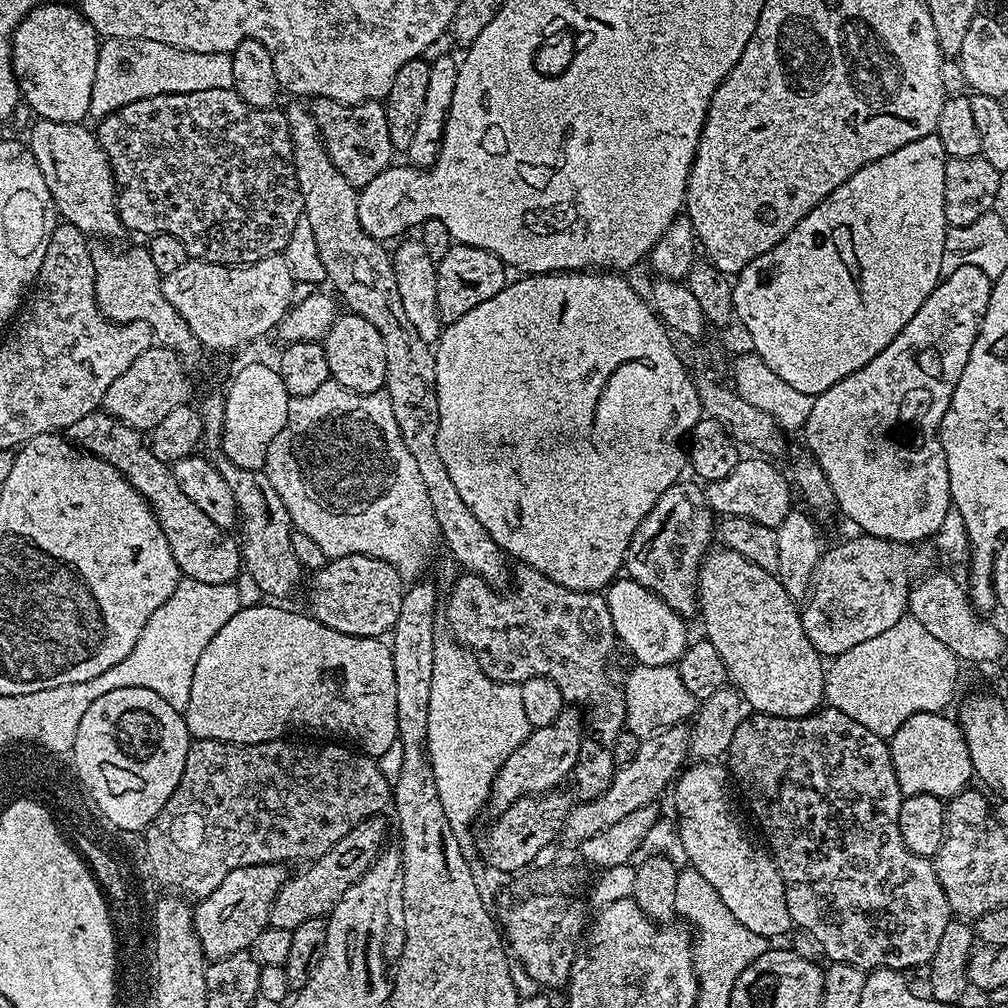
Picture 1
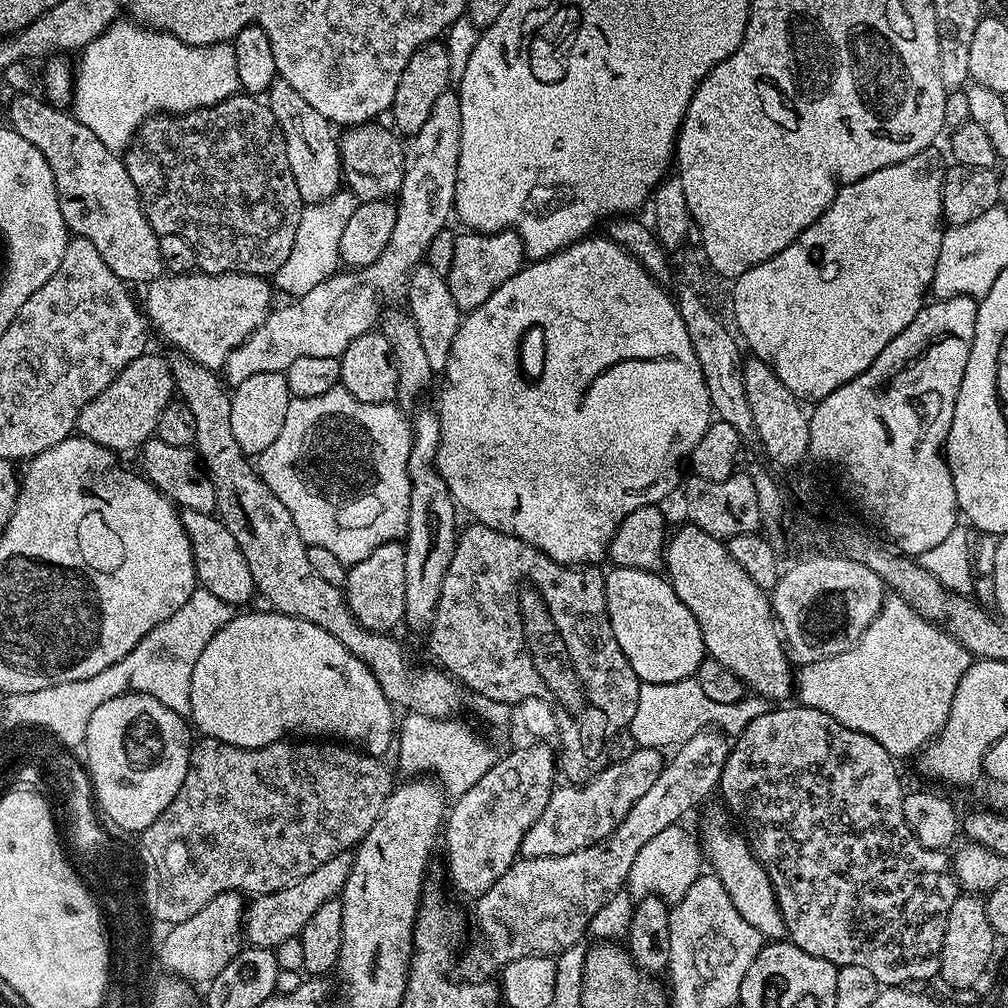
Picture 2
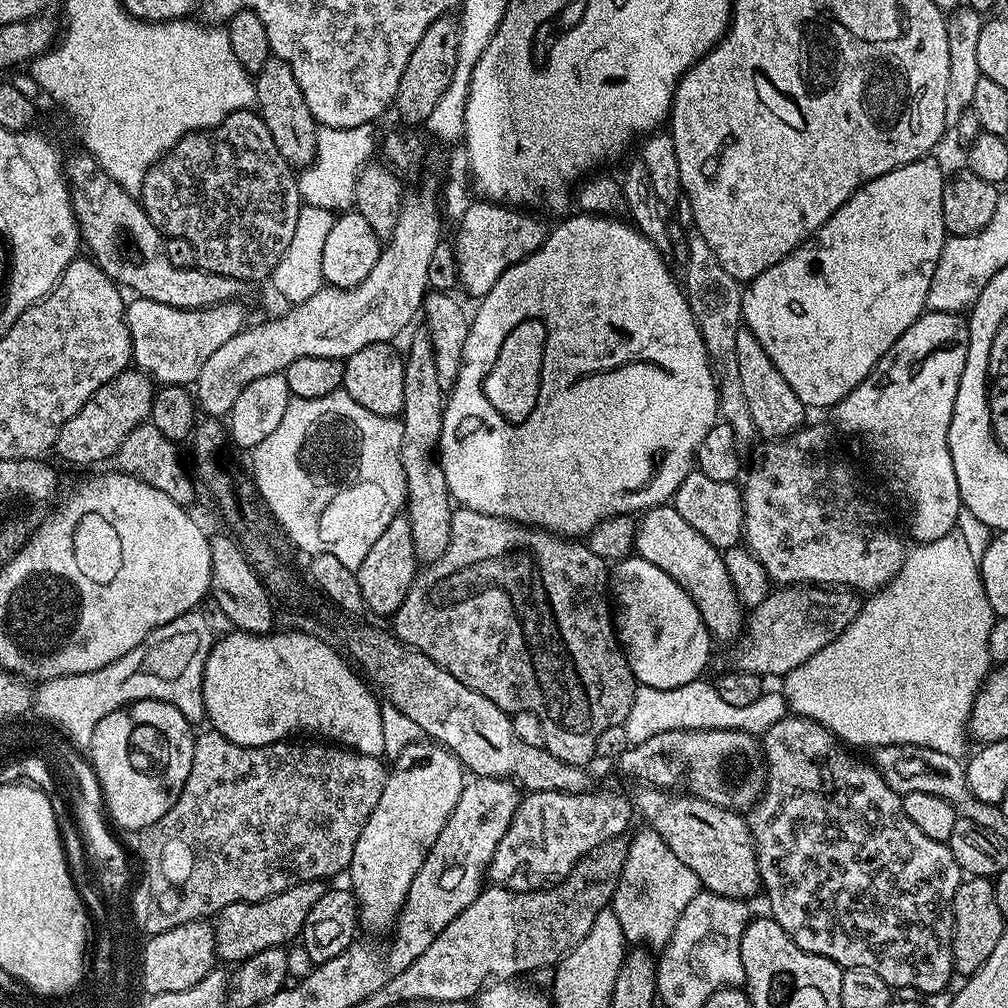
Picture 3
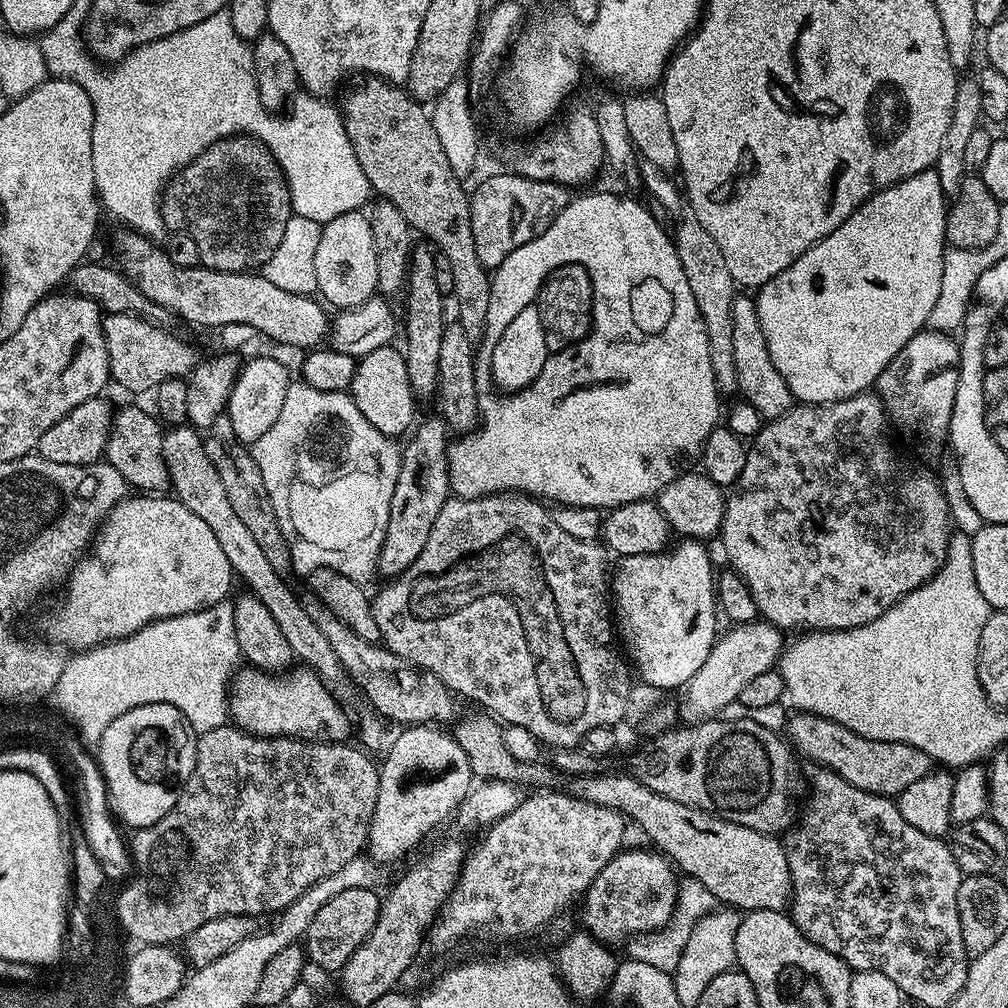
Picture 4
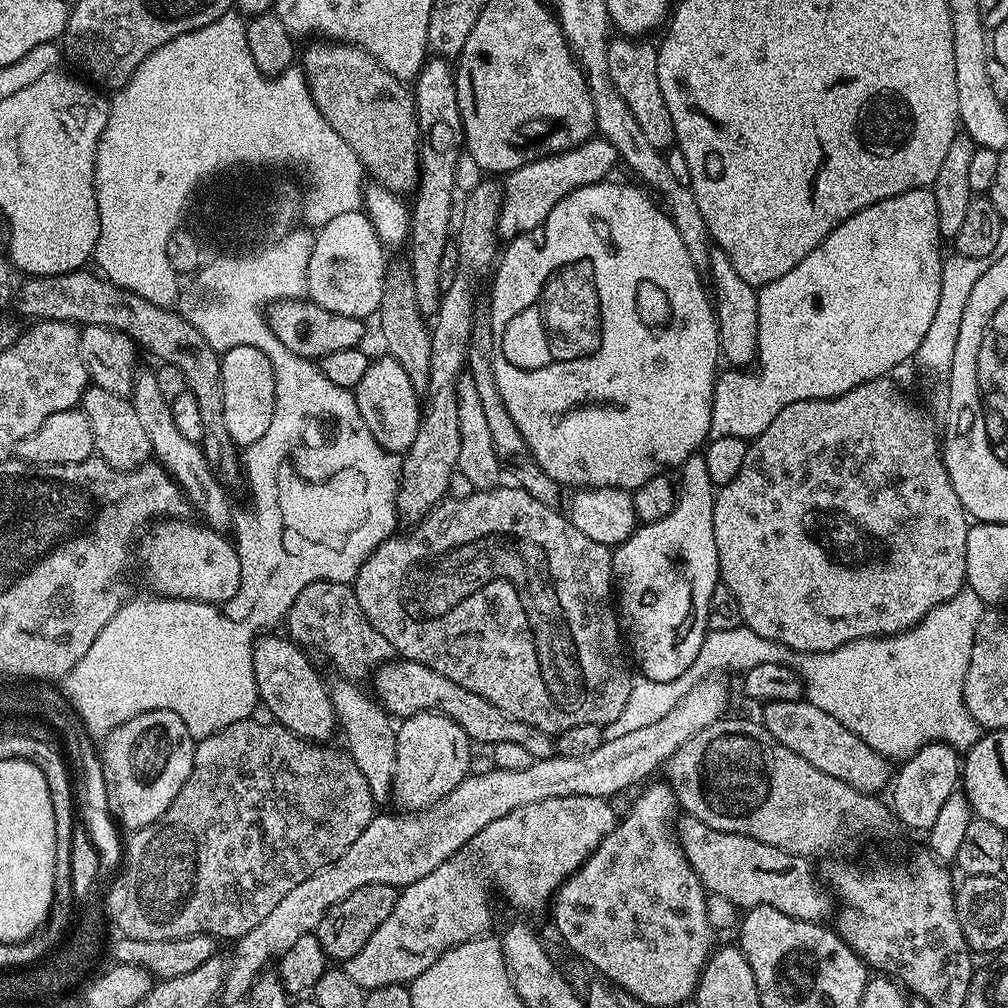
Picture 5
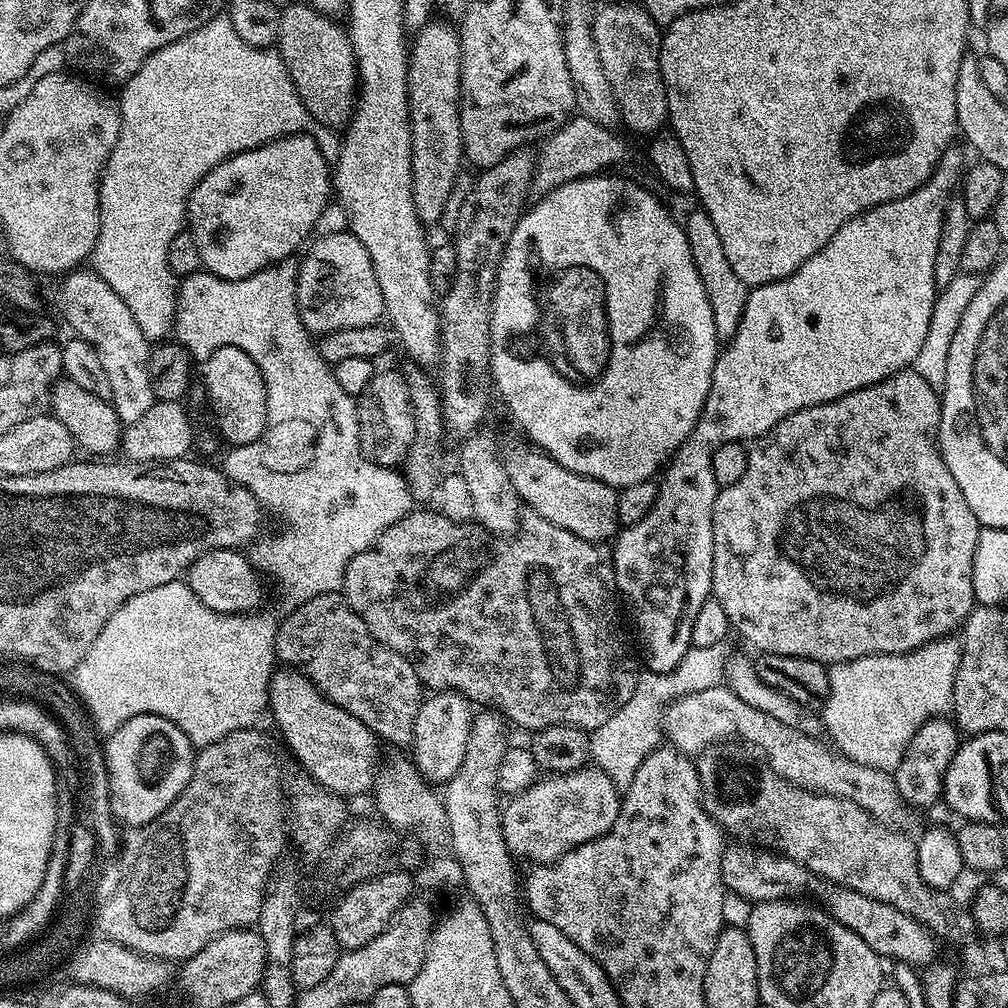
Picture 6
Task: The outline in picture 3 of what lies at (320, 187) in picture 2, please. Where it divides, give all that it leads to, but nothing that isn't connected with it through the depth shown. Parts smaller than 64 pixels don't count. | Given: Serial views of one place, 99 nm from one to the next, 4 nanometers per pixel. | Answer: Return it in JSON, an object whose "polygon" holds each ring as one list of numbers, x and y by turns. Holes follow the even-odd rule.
{"polygon":[[269,56,266,66,255,73,256,86,255,107,266,122,266,130,270,130,270,138,274,138,274,146,286,158,293,169,300,170,311,165,316,158,316,133,318,125,310,114,310,106,306,106,306,98,302,94,302,86,298,86,298,78,294,78,294,70,277,56]]}

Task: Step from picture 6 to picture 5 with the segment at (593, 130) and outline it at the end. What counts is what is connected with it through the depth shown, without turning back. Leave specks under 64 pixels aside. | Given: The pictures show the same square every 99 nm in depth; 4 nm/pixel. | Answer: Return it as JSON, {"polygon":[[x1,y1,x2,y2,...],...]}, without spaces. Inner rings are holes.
{"polygon":[[603,138,587,140,585,144,571,148,569,152,555,152,552,156,541,156,538,160,507,173,502,180,500,212,496,216,499,239,511,242,517,236,532,234,543,229,550,210,562,202,574,190,582,186,598,184,609,179,612,167,618,164,615,147]]}

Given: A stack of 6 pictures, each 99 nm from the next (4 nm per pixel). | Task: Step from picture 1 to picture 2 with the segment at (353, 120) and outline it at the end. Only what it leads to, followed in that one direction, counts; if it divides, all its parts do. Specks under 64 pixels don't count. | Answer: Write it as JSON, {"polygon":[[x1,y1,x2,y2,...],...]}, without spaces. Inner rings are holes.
{"polygon":[[380,122,348,126,339,133,338,143,342,180,357,201,388,200,399,193,404,173,404,144,391,127,383,128]]}

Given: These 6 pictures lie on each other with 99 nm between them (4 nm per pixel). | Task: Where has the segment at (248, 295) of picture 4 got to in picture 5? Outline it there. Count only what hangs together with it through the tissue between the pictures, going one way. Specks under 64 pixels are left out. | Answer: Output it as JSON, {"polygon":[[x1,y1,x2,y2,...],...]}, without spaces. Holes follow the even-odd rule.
{"polygon":[[307,298,298,300,278,300,267,309,266,319,270,330,290,350,308,360,319,361,326,354,334,354,337,350,350,350,361,347,364,340,364,320,346,314,331,313,322,306,312,303]]}

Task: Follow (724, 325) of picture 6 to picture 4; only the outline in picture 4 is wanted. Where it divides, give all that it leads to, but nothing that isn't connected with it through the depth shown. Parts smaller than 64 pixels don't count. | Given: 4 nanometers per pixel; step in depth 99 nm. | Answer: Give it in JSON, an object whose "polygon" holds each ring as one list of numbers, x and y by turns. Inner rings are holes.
{"polygon":[[751,295,734,296,731,321,734,336,734,370,737,372,739,395,744,395,744,400,748,403,745,405,757,412,765,421,775,420,777,416,786,414,794,407,794,397,790,386,786,386,786,378,778,374,778,366,774,366,770,358,770,350,766,346,766,334,762,334,762,322,758,322,756,301]]}

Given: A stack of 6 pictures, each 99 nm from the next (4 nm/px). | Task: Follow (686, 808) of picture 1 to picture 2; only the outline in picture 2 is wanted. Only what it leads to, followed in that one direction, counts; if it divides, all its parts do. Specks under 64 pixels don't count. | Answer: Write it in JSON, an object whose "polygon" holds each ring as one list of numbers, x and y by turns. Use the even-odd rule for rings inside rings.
{"polygon":[[727,811,712,812,704,820,704,829,698,832,698,843,702,849,703,859,712,867,711,871,726,888,726,894,730,896,730,902,734,904,734,910,764,935,765,941,780,942,785,939,784,919,780,908,776,905,776,895,772,889,770,878,766,870,760,864,760,860,752,853,752,847,748,845,743,831,735,827,728,828,730,816]]}

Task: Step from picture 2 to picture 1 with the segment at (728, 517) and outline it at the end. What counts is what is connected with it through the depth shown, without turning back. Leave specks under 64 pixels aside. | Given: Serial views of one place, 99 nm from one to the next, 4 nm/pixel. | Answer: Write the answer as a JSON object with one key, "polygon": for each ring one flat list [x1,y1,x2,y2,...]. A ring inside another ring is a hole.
{"polygon":[[742,458,738,462,738,466,734,466,734,470,730,470,730,474,726,474,726,478,718,478,711,481,707,485,708,488,702,492,703,499,706,501,713,513,719,514,721,517,737,516,738,518,750,518,754,522,762,522,762,526,770,526,777,529,779,524,786,518,788,512,793,511,792,496,794,500,794,492,790,487,790,480,787,475,784,476,775,468,766,458,752,458,756,460,748,460]]}

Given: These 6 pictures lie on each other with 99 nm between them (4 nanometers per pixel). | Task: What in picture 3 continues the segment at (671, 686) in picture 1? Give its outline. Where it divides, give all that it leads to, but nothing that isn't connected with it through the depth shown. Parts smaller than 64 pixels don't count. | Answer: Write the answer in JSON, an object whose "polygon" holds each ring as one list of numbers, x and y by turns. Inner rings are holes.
{"polygon":[[704,678,691,680,686,682,686,686,678,686,677,688,655,688,645,684,639,685,634,694,634,702,630,706,630,714,623,722,629,745,645,742,645,740,652,738,656,734,663,734,672,730,710,731,738,728,742,732,748,732,751,736,760,738,763,737,766,730,770,730,770,726,774,726,774,722,780,720,782,709,780,709,780,696,778,693,765,690,750,706,730,706,730,702,725,702,717,694,715,687,711,683,707,684,706,680]]}

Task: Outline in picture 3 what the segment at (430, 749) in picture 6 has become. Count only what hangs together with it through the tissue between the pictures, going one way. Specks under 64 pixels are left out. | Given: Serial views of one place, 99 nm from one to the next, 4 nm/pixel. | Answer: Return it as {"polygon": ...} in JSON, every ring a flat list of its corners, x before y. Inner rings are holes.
{"polygon":[[435,742,406,746,390,764,382,798,364,823,354,846,346,876,352,879,350,891,358,905,358,924,365,933,387,933,406,902,410,882,434,846,442,826,450,818,466,783,466,769,457,756]]}

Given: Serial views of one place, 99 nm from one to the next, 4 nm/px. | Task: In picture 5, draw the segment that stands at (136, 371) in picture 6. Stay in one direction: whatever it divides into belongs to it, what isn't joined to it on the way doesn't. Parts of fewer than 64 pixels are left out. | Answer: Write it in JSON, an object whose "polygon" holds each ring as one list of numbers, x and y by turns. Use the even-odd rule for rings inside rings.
{"polygon":[[140,370,135,373,130,399,134,414,138,414,139,421,150,437,155,463,162,465,168,471,172,481,184,491,184,497,187,498,189,505,195,511,197,508,204,515,203,523,207,527,215,528,221,534,227,533,229,531,227,528,232,524,232,504,228,501,229,489,213,474,211,466,204,457,204,449,199,443,181,436,173,426,170,401,162,398,155,371]]}

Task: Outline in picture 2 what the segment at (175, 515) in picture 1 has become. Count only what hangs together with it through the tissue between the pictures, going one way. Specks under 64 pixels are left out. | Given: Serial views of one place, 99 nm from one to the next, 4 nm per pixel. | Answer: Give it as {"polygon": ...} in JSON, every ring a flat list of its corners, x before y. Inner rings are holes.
{"polygon":[[189,508,180,512,180,521,190,538,199,587,205,588,213,601,221,600,224,604,244,604,251,596,254,596,256,583,250,574,250,566,246,566,246,554,242,554,242,546,238,546,238,542,234,542,234,534,230,534,230,530,226,530,224,523,215,515,207,516,198,510]]}

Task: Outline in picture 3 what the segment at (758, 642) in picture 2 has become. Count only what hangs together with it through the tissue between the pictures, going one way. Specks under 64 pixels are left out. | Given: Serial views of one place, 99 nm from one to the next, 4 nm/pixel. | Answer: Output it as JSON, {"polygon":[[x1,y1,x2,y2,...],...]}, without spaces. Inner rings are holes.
{"polygon":[[671,503,658,504,647,509,639,517,634,537,635,555,641,556,655,568,666,570,686,594,698,606,698,614,702,614,702,622,708,628,708,635,713,641,732,640,741,635,742,621,746,612,736,596,734,584,730,582,730,574,726,574,726,562,721,549,715,548]]}

